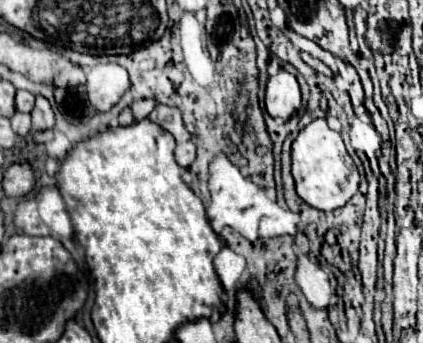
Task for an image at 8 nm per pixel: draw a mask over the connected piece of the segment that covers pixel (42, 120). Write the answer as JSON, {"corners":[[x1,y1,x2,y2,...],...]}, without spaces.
{"corners":[[43,95,35,97,35,107,31,111,33,129,51,129,55,125,55,115,49,101]]}

